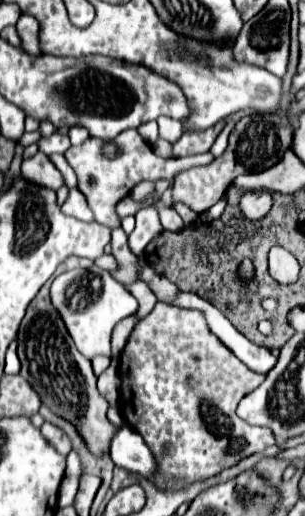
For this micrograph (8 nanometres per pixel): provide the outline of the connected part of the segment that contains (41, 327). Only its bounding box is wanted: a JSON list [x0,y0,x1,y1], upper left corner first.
[17,287,117,453]

